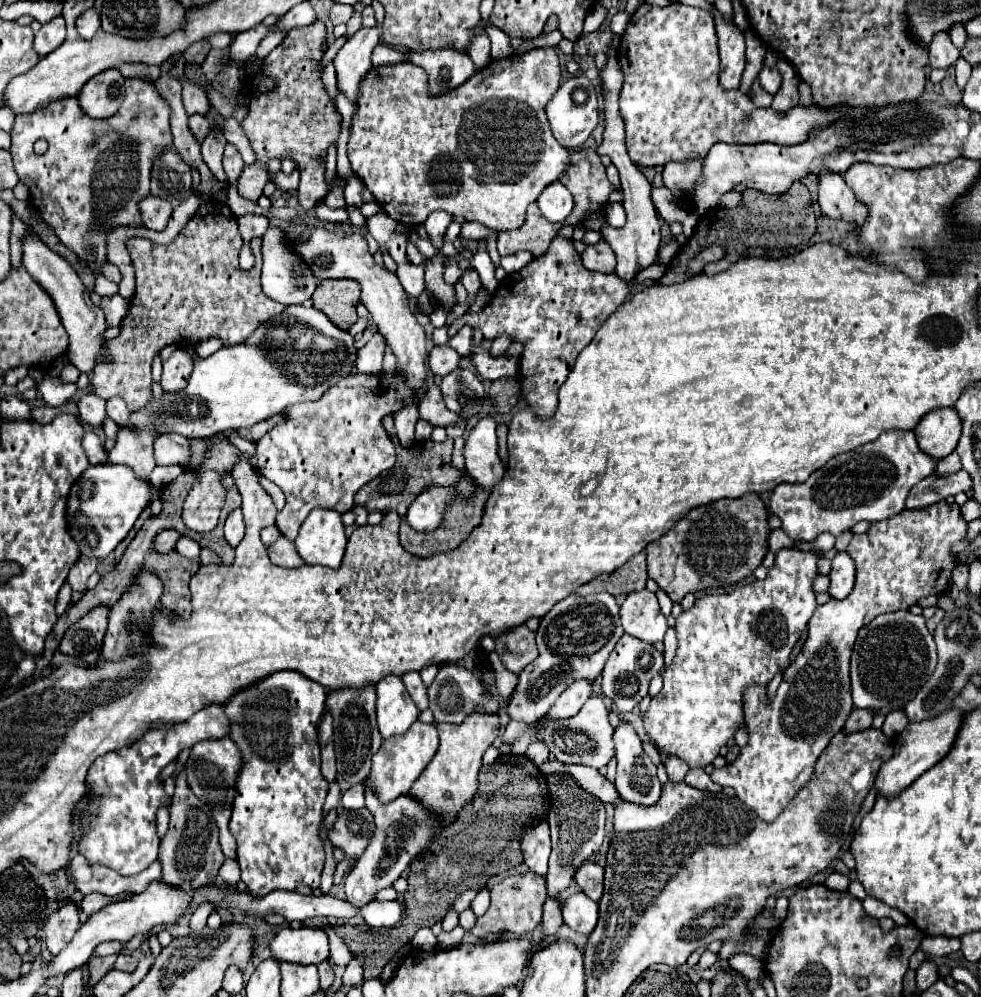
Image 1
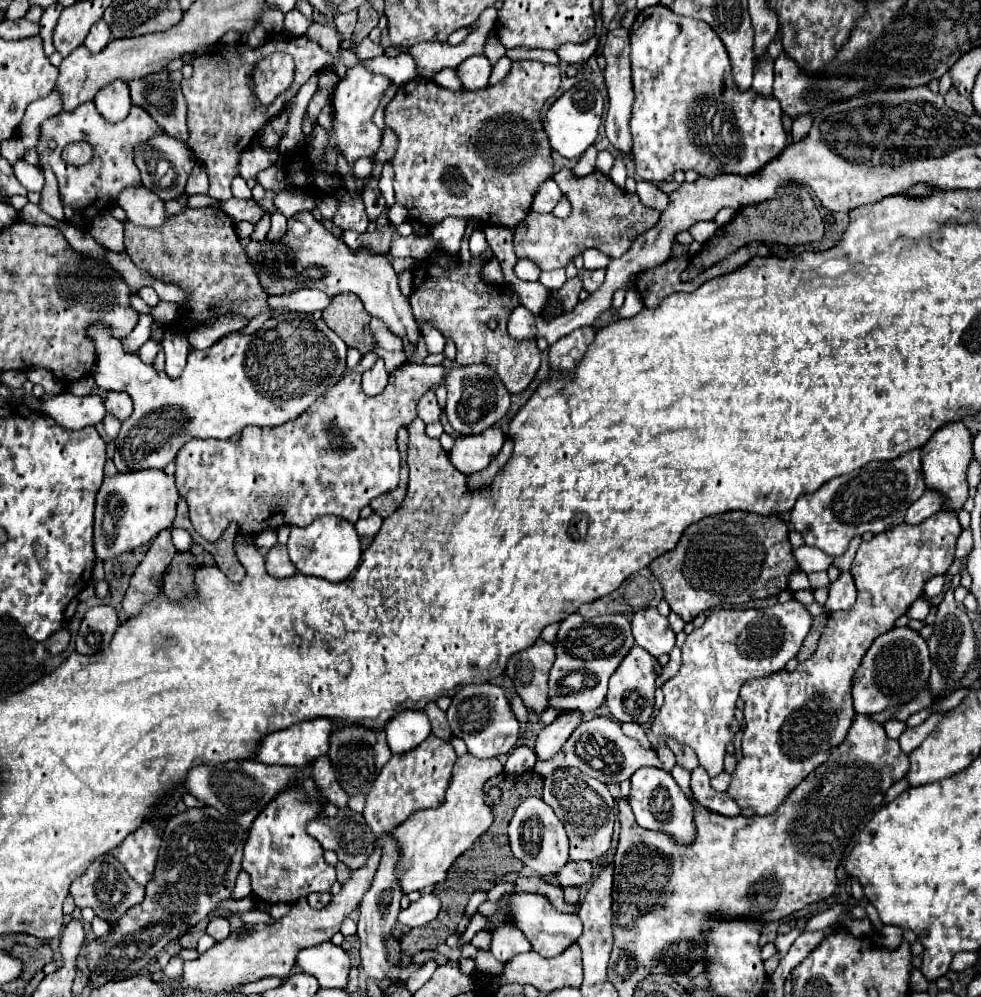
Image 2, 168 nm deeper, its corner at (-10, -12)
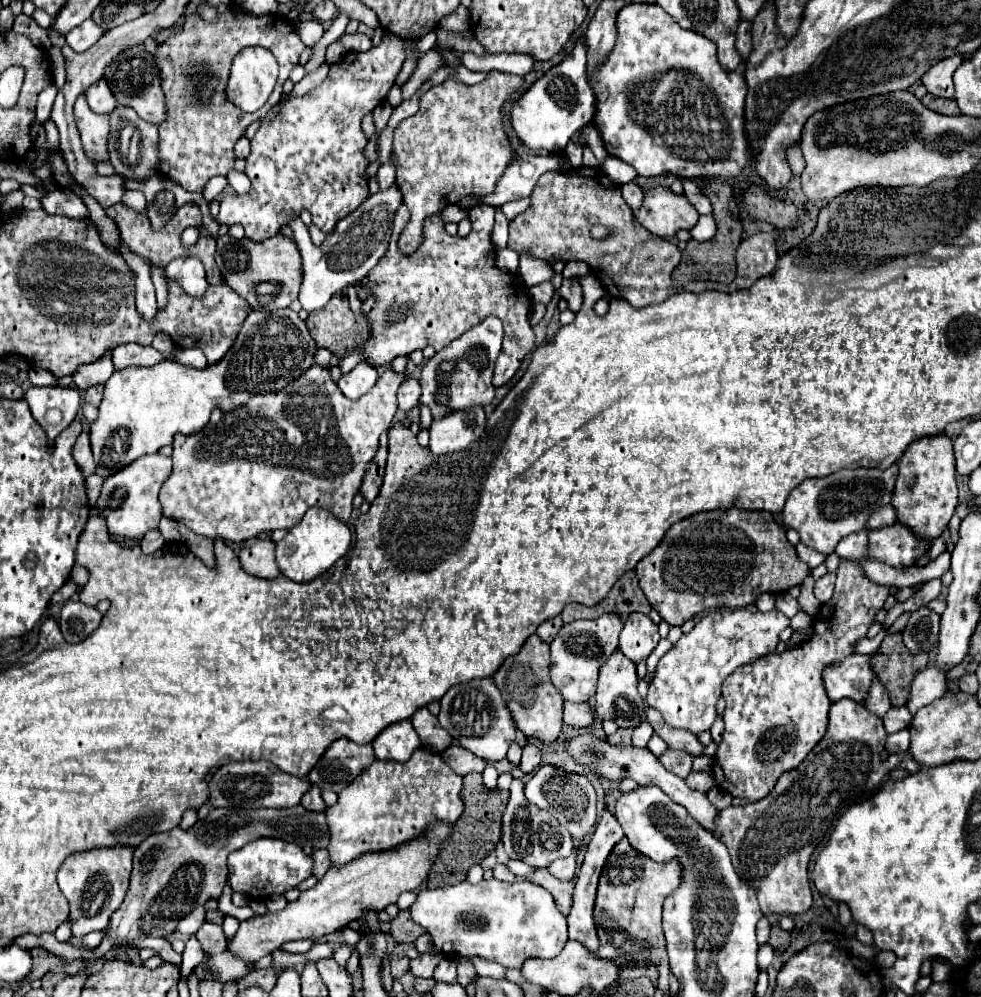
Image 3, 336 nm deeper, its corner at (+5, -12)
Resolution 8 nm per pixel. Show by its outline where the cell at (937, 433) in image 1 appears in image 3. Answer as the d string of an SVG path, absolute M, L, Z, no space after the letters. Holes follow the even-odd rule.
M945 433L917 439L899 459L899 479L893 495L893 507L897 507L899 523L905 523L907 527L913 527L913 531L921 531L921 535L935 539L947 527L951 515L955 513L955 505L957 471L953 463L953 441Z

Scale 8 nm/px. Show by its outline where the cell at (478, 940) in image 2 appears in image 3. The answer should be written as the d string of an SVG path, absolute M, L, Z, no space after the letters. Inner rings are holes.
M469 957L469 961L473 963L477 975L481 975L481 977L497 977L497 979L505 977L505 969L499 963L491 963L481 957Z

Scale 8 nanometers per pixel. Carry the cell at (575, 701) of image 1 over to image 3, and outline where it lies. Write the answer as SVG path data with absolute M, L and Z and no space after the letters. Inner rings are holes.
M525 745L523 747L523 757L521 757L521 769L525 773L537 769L541 763L541 751L535 745Z

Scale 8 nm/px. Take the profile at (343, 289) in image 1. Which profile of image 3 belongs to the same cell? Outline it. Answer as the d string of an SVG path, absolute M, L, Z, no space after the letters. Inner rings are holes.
M333 295L321 311L309 313L305 323L317 345L329 349L339 361L369 339L365 317L361 317L359 329L359 319L351 313L345 295Z

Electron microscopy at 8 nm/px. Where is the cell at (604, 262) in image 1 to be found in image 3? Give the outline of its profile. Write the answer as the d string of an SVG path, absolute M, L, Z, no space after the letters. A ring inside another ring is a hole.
M577 277L563 279L559 295L563 299L567 299L571 311L579 311L581 309L581 305L583 305L583 289L581 289L581 281Z

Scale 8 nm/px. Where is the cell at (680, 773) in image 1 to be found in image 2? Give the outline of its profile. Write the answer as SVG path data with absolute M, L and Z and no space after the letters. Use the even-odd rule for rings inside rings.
M666 739L666 745L674 751L676 761L686 767L686 769L696 769L698 767L698 759L696 753L690 751L690 747L680 747L680 743L676 743L676 739Z

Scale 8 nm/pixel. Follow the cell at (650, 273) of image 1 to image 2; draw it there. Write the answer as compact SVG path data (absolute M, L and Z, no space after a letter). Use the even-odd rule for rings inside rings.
M629 289L623 306L618 310L620 318L629 318L638 314L644 308L642 300L638 300L638 292L635 289Z

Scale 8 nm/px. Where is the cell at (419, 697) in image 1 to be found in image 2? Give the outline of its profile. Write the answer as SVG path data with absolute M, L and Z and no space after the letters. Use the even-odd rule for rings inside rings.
M428 703L426 707L426 715L430 717L430 723L432 723L432 733L444 741L450 741L452 739L452 729L448 727L448 721L446 721L446 713L438 709L436 703Z

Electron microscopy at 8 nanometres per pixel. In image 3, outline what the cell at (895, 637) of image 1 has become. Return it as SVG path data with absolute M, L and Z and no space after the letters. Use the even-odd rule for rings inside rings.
M875 653L869 655L849 655L849 659L837 661L823 671L823 683L831 703L841 699L853 699L857 703L865 703L867 693L875 681L875 671L871 667Z

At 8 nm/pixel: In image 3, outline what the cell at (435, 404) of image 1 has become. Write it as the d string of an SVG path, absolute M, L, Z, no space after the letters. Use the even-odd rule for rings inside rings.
M405 379L405 383L401 385L399 393L397 393L397 403L399 407L407 413L409 409L417 407L421 399L421 385L417 379Z

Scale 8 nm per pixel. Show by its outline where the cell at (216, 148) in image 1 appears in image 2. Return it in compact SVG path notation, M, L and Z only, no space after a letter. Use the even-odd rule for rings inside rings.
M234 177L234 181L232 181L232 195L236 199L252 199L250 187L246 185L246 181L242 177Z

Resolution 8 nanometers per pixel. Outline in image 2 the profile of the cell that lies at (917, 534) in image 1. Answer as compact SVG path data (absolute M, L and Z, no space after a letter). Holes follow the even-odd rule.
M938 511L936 515L918 525L902 523L900 527L892 527L884 533L874 535L872 541L862 541L850 569L858 591L854 607L850 611L836 611L828 615L818 649L810 659L798 663L794 671L782 669L778 673L744 683L744 687L740 689L746 719L746 729L742 735L742 759L736 765L728 787L728 795L732 795L732 799L740 807L752 807L756 815L774 813L786 799L786 795L796 787L796 783L800 783L808 773L822 765L828 759L830 751L846 739L850 723L856 715L850 695L852 675L856 667L860 665L864 653L872 645L872 639L892 629L894 621L902 617L906 609L924 593L926 579L946 573L946 569L954 561L954 547L960 531L962 529L956 513Z

